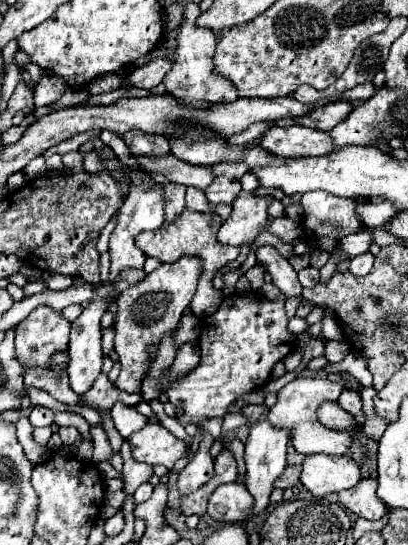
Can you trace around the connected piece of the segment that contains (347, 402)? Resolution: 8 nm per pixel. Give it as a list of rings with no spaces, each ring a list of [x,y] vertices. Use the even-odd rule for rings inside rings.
[[[345,388],[345,390],[341,392],[341,396],[339,396],[337,402],[339,402],[339,406],[341,406],[343,410],[351,412],[353,416],[357,416],[357,420],[361,420],[361,424],[363,424],[363,416],[361,416],[361,396],[359,396],[359,392]]]

